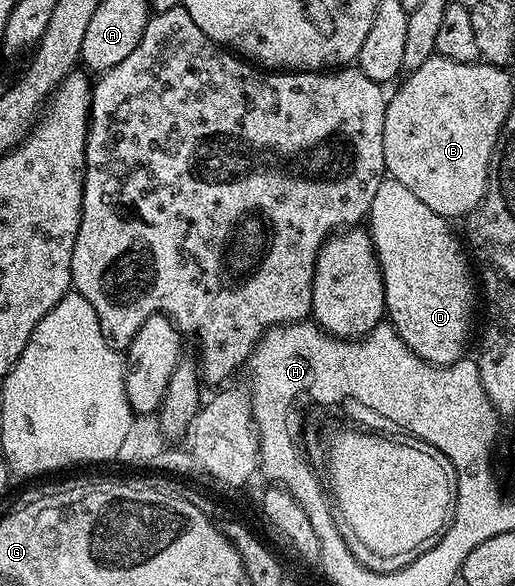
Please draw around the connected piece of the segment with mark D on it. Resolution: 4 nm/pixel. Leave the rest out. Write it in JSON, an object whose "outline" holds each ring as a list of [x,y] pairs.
{"outline":[[[384,178],[373,194],[369,213],[371,243],[379,259],[379,269],[385,286],[386,319],[395,328],[407,347],[431,364],[451,364],[464,359],[467,331],[473,328],[473,268],[462,239],[455,237],[448,217],[438,216],[417,194],[412,194],[401,182]]]}

